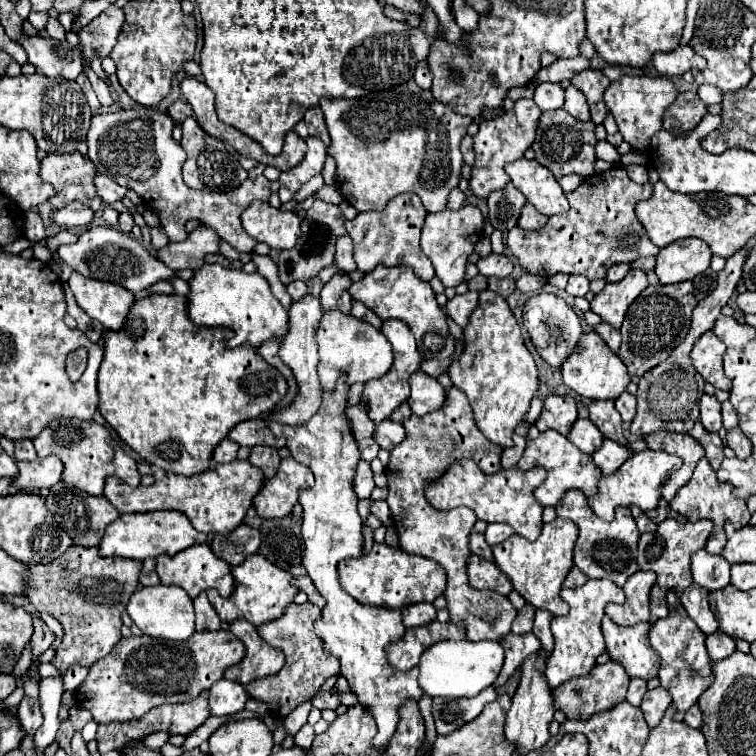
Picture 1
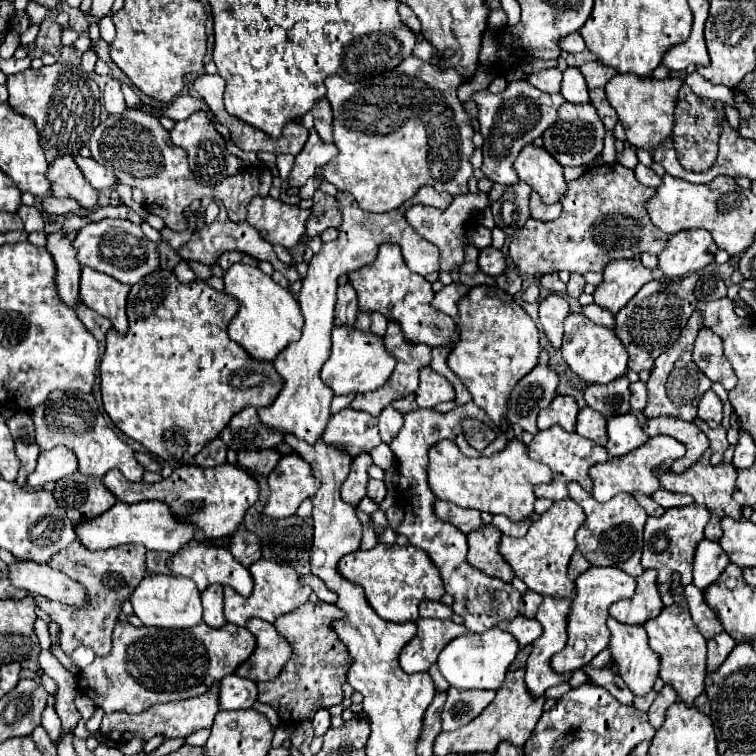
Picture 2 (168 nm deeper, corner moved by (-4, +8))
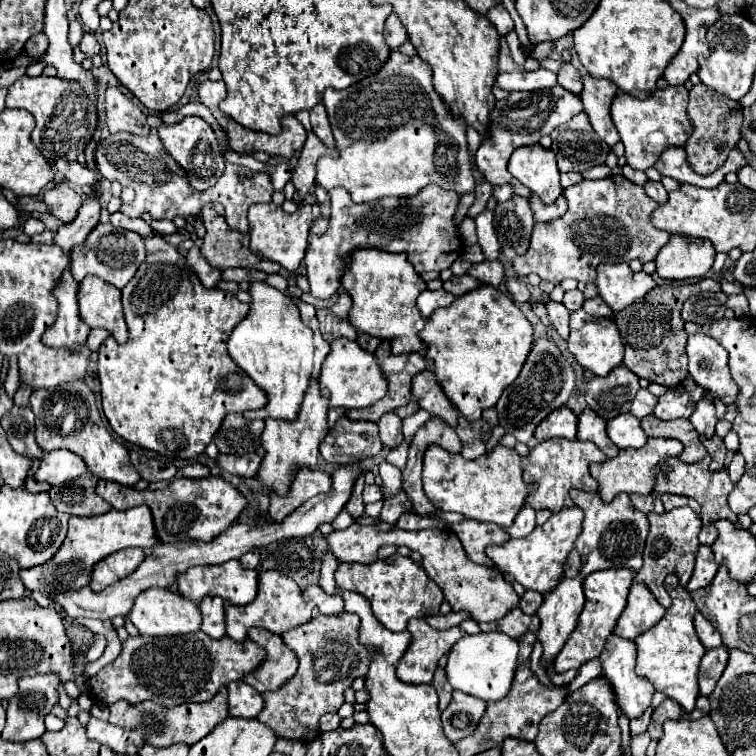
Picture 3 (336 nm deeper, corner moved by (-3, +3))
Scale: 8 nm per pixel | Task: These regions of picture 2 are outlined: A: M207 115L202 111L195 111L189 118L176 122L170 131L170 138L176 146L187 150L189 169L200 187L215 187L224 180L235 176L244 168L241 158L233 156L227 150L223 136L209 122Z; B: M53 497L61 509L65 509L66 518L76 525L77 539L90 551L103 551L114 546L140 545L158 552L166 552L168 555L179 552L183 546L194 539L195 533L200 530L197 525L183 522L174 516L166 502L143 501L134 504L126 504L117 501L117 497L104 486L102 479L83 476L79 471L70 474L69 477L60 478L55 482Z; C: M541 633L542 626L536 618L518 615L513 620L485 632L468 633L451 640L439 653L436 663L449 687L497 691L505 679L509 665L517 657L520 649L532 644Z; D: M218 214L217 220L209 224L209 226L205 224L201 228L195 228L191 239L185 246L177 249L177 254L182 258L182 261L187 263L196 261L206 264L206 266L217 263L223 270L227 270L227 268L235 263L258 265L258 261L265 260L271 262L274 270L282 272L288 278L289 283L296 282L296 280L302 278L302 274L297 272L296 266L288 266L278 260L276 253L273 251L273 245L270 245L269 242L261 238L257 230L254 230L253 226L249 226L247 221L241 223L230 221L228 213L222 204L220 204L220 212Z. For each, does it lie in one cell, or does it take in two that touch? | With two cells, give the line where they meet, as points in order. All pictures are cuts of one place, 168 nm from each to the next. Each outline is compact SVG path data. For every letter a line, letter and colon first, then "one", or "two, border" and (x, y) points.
A: one
B: two, border (117, 502), (99, 516), (91, 520), (80, 521), (76, 525)
C: two, border (500, 628), (507, 631), (520, 648)
D: two, border (258, 260), (252, 255), (241, 251), (227, 250), (215, 260), (216, 262)

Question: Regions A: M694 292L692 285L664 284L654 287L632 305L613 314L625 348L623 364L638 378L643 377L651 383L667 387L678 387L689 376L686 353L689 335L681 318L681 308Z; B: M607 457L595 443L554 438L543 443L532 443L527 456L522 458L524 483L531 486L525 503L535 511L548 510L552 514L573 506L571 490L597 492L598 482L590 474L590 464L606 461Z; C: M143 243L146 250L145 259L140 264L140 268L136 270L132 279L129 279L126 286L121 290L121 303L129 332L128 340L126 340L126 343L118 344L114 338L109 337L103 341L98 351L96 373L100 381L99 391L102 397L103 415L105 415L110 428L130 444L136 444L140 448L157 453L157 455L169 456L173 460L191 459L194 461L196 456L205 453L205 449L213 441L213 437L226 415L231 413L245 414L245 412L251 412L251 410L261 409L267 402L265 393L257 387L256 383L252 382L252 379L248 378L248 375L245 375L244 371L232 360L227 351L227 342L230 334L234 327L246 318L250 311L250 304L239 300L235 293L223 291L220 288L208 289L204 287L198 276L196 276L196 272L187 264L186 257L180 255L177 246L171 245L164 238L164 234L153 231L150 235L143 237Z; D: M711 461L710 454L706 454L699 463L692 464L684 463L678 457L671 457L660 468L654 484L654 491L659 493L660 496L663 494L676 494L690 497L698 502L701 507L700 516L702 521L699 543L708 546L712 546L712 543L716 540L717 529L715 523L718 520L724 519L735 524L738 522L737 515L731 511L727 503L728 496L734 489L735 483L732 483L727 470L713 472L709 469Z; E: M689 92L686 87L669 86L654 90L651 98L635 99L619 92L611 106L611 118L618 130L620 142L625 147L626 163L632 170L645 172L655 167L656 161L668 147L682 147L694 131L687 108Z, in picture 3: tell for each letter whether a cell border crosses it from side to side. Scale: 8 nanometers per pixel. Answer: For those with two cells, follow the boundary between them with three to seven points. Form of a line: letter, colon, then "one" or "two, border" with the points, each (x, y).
A: one
B: one
C: one
D: one
E: one

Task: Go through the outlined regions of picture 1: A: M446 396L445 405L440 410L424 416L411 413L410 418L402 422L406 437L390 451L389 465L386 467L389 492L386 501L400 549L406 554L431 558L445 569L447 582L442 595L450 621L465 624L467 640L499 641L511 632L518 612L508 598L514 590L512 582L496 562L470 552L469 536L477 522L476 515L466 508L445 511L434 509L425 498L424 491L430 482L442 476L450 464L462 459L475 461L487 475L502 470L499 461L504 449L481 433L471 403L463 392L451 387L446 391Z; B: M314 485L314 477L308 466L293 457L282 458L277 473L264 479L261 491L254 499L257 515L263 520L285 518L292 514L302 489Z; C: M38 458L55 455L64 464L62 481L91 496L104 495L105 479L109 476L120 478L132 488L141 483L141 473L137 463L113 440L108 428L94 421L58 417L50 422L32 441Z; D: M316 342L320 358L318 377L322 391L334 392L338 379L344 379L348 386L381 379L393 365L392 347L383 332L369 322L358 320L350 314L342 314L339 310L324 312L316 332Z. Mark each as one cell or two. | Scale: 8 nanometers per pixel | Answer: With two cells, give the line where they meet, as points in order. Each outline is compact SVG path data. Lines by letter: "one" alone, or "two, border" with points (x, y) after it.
A: two, border (472, 553), (466, 562), (468, 583), (473, 588), (492, 589), (507, 596)
B: one
C: one
D: one

